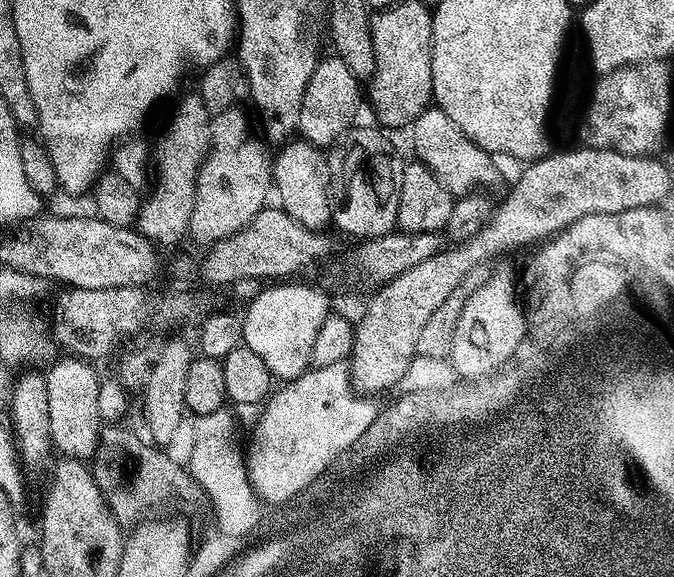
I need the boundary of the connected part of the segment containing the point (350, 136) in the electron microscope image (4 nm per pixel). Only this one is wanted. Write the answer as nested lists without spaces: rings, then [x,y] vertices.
[[[360,127],[349,128],[339,141],[335,149],[337,152],[331,153],[330,202],[332,224],[340,227],[346,235],[357,236],[357,241],[363,242],[384,236],[397,227],[398,194],[404,164],[396,157],[391,142],[383,136],[385,133],[379,127]]]

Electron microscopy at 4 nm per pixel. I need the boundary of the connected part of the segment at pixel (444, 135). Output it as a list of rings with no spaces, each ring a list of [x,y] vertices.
[[[429,106],[410,126],[412,144],[416,147],[415,159],[425,164],[429,170],[440,179],[452,193],[459,198],[483,189],[484,184],[492,184],[496,180],[496,164],[493,153],[479,148],[473,140],[466,138],[462,130],[458,130],[450,114],[440,108]]]

